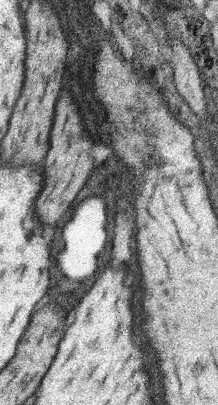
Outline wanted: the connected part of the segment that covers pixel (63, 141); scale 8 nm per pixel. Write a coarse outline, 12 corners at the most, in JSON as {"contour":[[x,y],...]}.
{"contour":[[70,89],[60,95],[33,207],[44,229],[84,187],[92,159]]}

